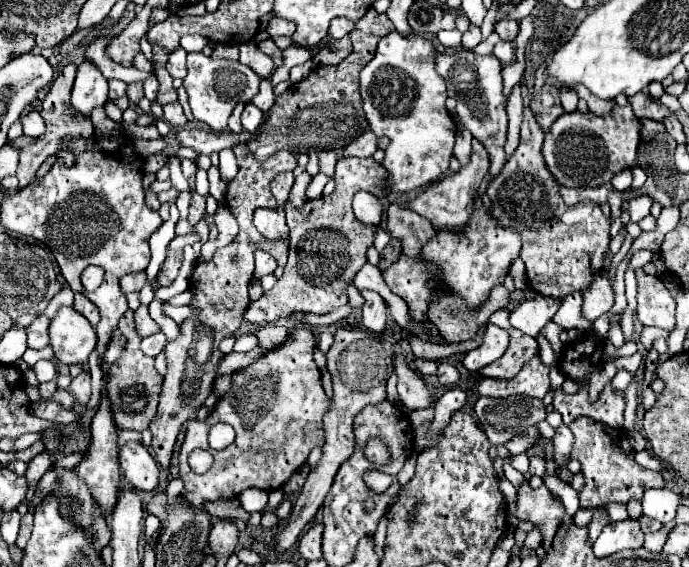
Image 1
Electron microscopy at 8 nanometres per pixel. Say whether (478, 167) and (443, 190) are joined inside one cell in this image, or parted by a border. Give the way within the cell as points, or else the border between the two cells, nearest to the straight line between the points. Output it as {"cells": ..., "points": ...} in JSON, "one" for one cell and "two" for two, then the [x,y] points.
{"cells":"one","points":[[460,180]]}

